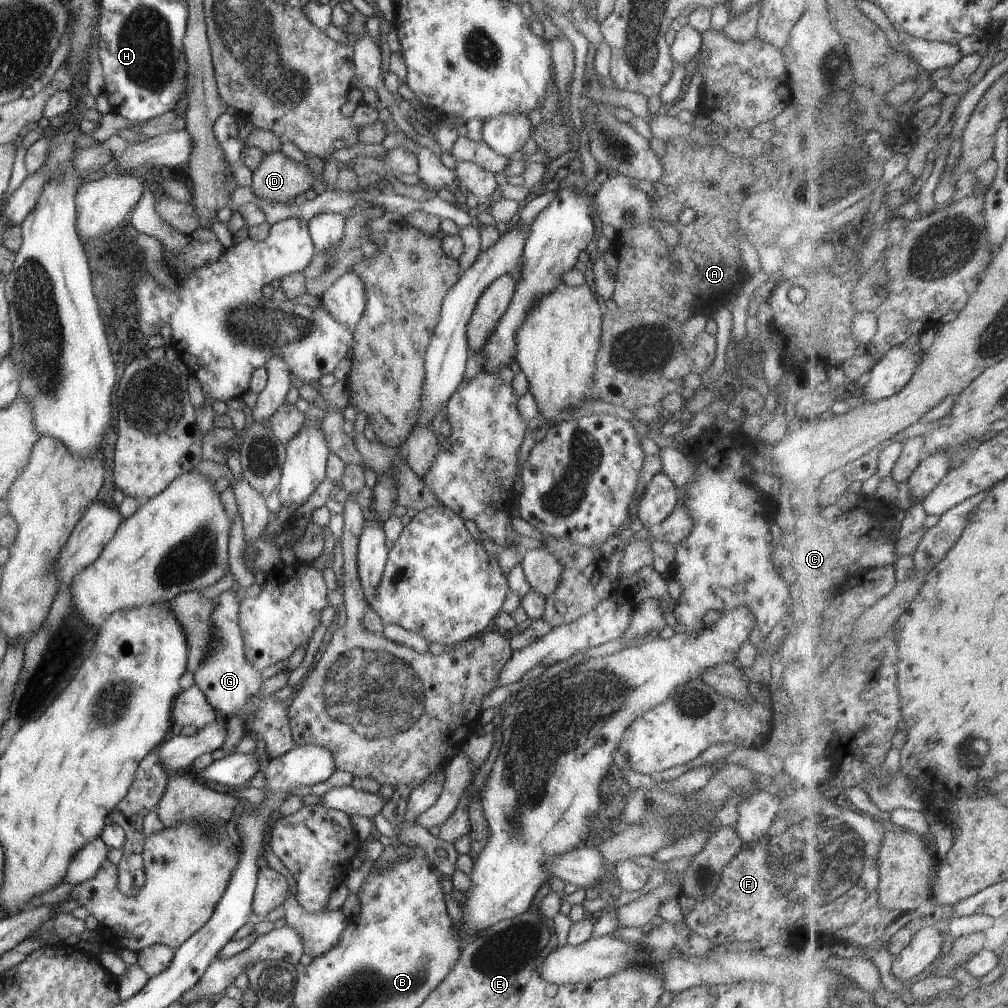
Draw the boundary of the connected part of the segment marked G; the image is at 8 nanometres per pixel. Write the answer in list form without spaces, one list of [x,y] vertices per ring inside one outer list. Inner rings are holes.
[[[231,590],[221,592],[212,599],[211,610],[211,648],[205,656],[205,660],[197,666],[193,673],[194,685],[201,690],[207,703],[215,712],[221,712],[223,719],[237,717],[242,721],[243,736],[252,739],[255,743],[262,740],[265,744],[267,759],[277,758],[289,752],[295,745],[291,737],[287,706],[284,700],[273,700],[273,694],[264,697],[259,688],[263,682],[261,671],[255,670],[251,664],[247,664],[244,656],[242,637],[238,628],[238,603],[235,593]]]

